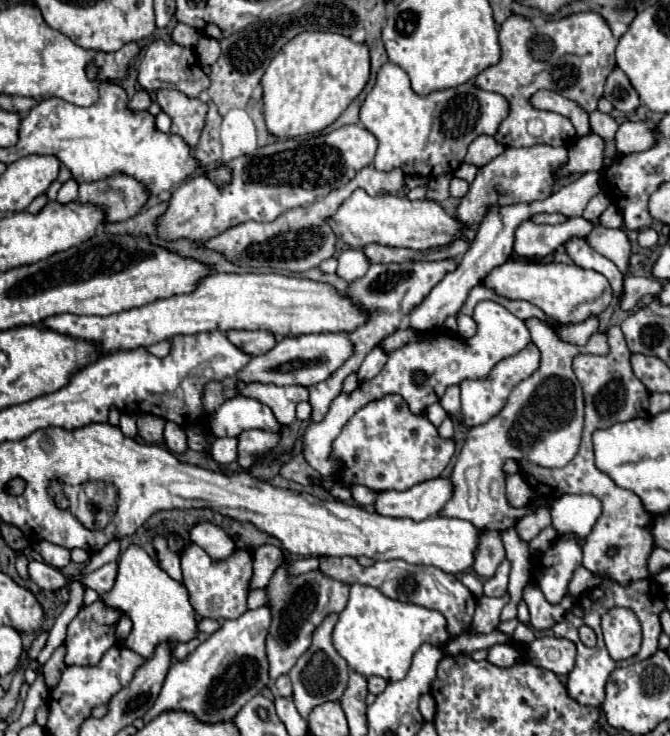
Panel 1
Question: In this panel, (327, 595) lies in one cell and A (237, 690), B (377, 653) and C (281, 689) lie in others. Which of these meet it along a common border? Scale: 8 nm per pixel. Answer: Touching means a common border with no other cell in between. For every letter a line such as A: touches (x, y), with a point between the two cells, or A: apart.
A: touches (265, 642)
B: touches (347, 601)
C: touches (278, 676)

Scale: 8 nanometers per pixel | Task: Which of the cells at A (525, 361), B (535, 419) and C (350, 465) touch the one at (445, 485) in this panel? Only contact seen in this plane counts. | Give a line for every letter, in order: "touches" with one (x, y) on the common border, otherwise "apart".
A: apart
B: touches (451, 497)
C: touches (401, 490)

